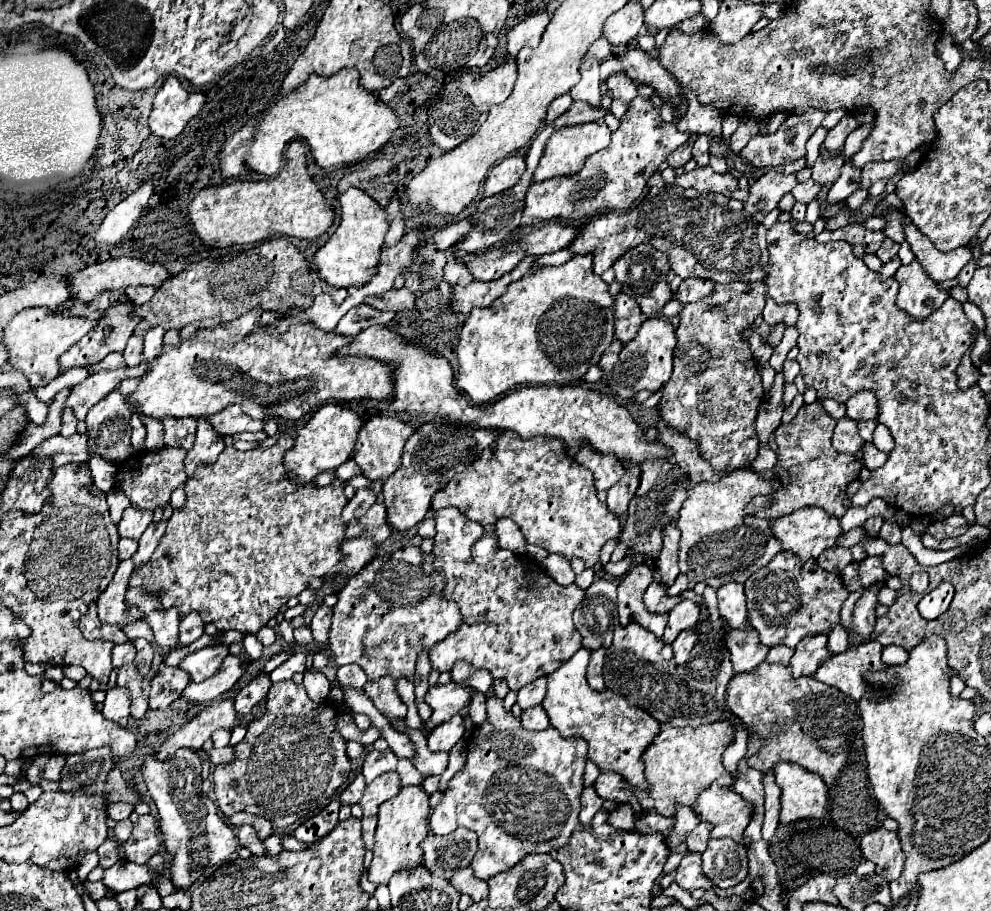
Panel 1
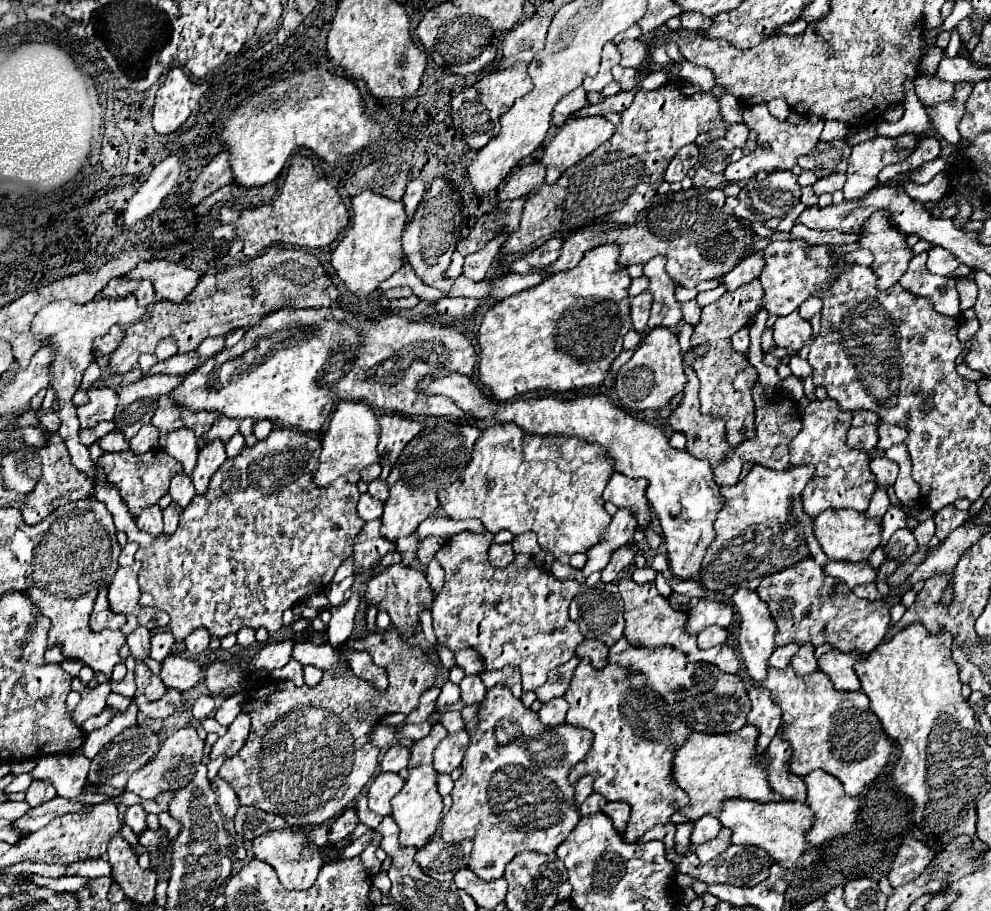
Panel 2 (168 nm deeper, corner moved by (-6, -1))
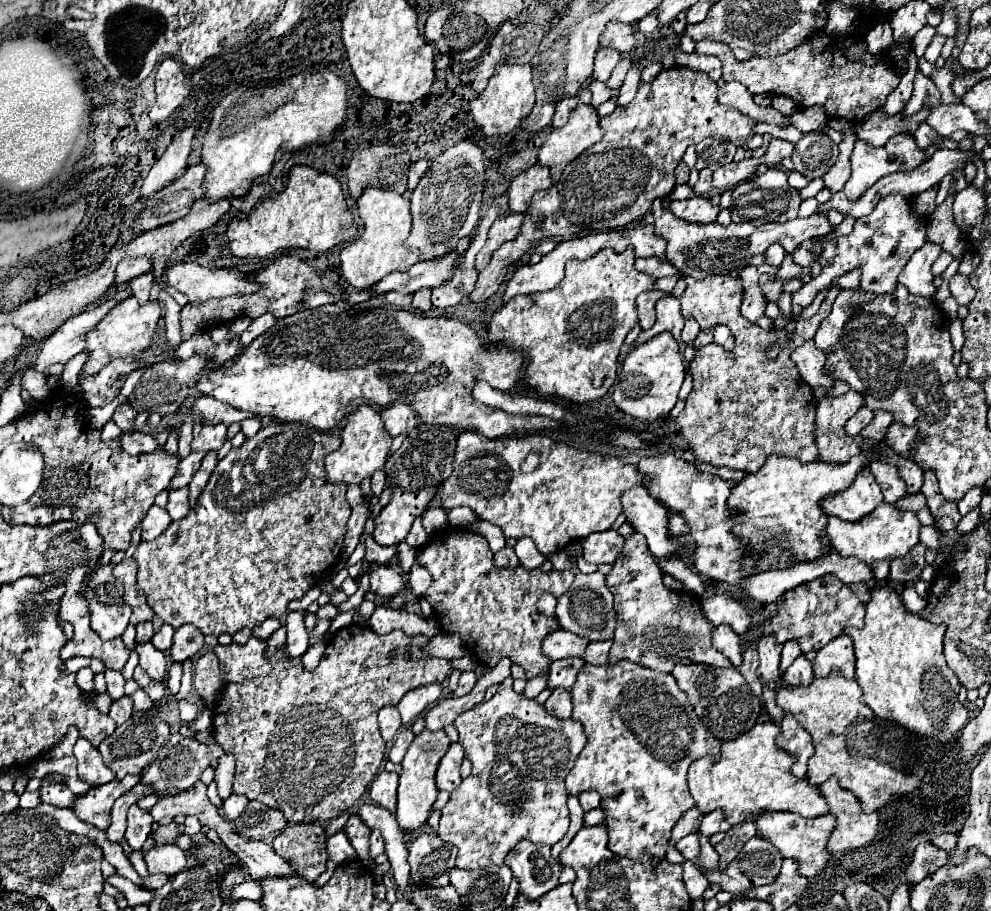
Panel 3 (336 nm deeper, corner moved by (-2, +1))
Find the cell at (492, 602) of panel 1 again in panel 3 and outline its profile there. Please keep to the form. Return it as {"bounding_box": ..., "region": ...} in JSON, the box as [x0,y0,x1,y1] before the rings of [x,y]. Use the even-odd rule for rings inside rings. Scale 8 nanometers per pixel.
{"bounding_box":[418,533,574,679],"region":[[[436,533],[428,539],[428,543],[418,549],[418,561],[428,567],[432,573],[432,585],[426,591],[426,601],[432,605],[438,625],[444,633],[456,633],[466,643],[470,653],[484,665],[496,667],[496,663],[504,657],[512,659],[514,663],[522,665],[526,671],[526,679],[540,677],[548,671],[552,659],[544,655],[542,641],[560,629],[556,617],[548,617],[536,609],[536,603],[542,595],[552,593],[554,597],[562,597],[566,589],[570,589],[574,581],[572,571],[548,571],[542,573],[540,569],[500,569],[492,561],[492,551],[488,541],[476,533]]]}

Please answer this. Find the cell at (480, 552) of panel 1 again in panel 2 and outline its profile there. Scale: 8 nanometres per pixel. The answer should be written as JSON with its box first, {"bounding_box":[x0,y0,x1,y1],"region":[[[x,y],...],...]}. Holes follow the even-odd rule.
{"bounding_box":[488,543,516,567],"region":[[[492,543],[488,557],[490,557],[490,563],[494,563],[494,567],[508,567],[516,555],[514,555],[510,543],[506,543],[506,545]]]}

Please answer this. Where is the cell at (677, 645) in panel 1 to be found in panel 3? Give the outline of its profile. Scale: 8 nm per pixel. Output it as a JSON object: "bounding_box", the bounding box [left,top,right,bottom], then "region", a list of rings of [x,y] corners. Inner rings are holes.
{"bounding_box":[712,625,742,667],"region":[[[718,625],[712,631],[712,647],[724,653],[734,667],[742,663],[742,649],[740,649],[740,637],[726,625]]]}

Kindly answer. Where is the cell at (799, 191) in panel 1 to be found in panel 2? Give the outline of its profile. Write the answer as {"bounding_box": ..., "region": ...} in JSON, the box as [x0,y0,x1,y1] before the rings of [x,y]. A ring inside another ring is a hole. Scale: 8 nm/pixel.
{"bounding_box":[814,173,846,195],"region":[[[834,173],[834,175],[828,175],[828,177],[822,177],[814,183],[814,191],[816,195],[822,195],[822,193],[834,193],[838,189],[844,187],[844,181],[846,181],[846,175],[844,173]]]}

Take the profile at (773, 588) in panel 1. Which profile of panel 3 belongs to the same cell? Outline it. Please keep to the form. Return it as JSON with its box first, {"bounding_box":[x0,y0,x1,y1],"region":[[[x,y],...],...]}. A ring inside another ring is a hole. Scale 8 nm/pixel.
{"bounding_box":[764,573,866,651],"region":[[[828,573],[808,583],[802,583],[794,589],[784,591],[784,601],[778,605],[776,613],[766,621],[764,631],[772,633],[778,643],[796,639],[804,645],[804,649],[818,651],[832,639],[844,635],[846,627],[862,627],[864,613],[866,613],[866,605],[852,593],[852,589],[844,585],[836,575]]]}

